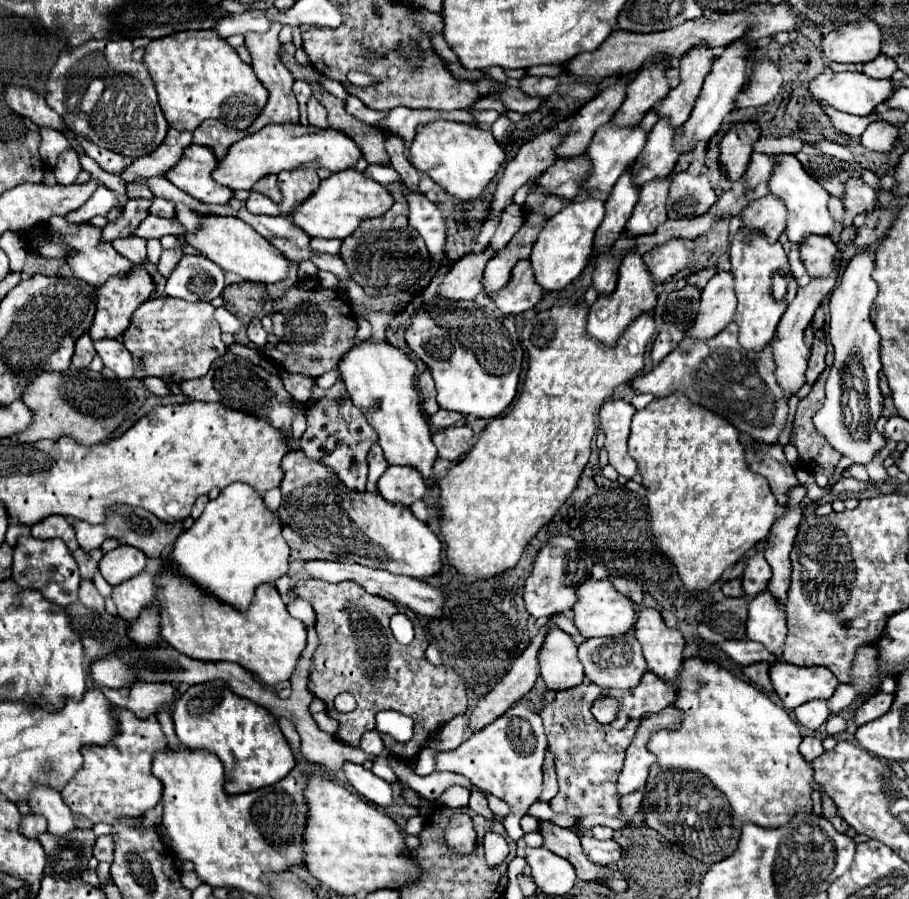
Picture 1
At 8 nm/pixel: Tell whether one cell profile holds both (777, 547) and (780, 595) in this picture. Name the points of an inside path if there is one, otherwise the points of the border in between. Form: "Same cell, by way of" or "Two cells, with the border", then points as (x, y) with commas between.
Same cell, by way of (780, 571)

